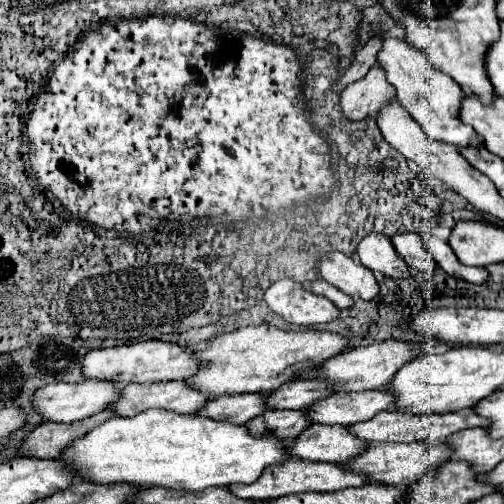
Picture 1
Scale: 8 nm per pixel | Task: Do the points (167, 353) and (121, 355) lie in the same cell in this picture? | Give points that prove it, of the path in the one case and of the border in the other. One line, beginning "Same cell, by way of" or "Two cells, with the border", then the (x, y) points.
Same cell, by way of (144, 354)

